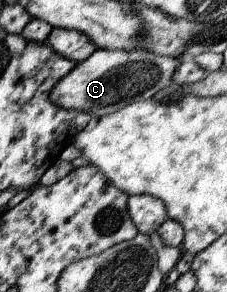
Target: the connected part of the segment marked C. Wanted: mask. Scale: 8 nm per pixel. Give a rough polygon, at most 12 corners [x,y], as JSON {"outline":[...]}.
{"outline":[[98,48],[51,92],[94,119],[171,87],[182,59]]}

